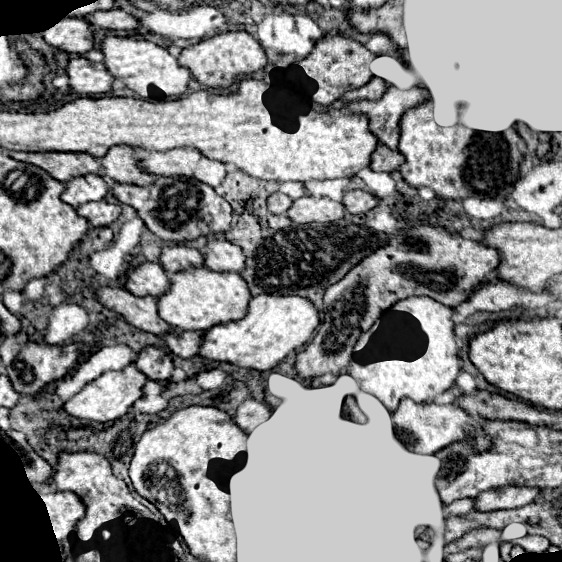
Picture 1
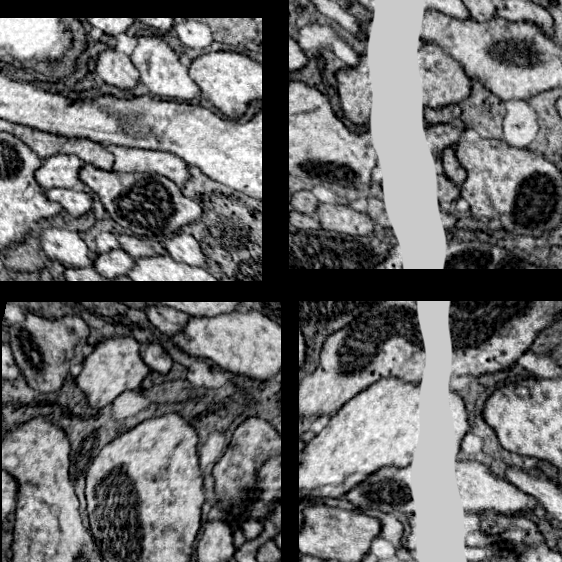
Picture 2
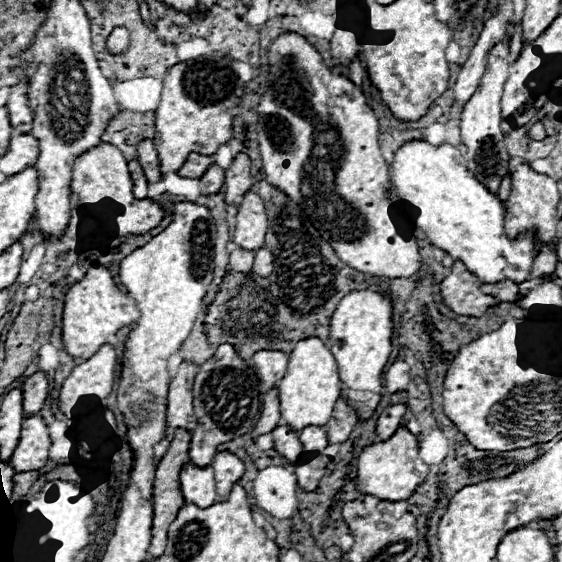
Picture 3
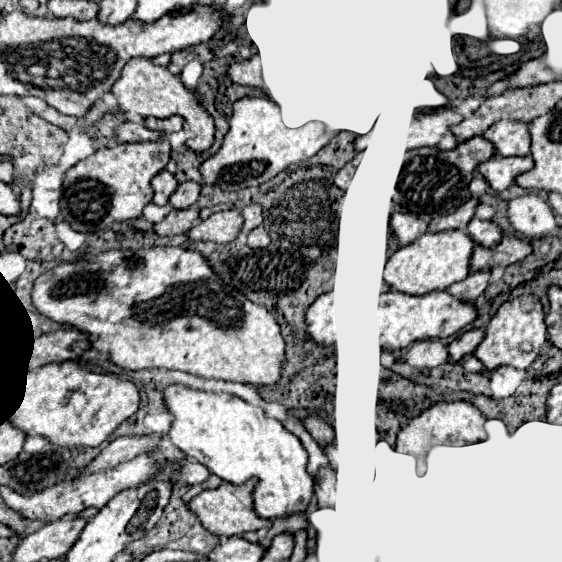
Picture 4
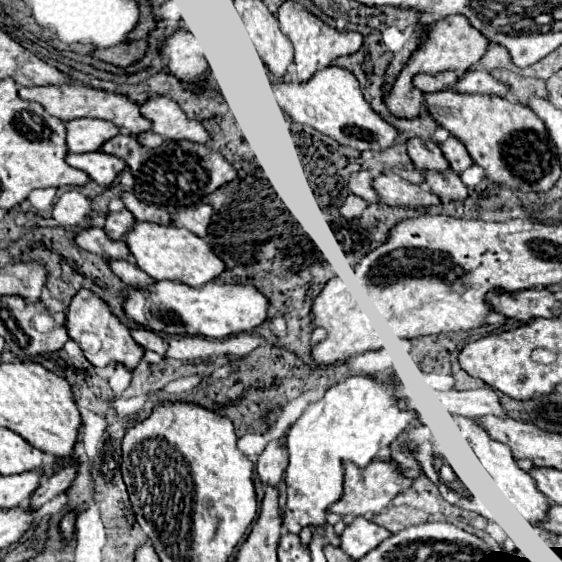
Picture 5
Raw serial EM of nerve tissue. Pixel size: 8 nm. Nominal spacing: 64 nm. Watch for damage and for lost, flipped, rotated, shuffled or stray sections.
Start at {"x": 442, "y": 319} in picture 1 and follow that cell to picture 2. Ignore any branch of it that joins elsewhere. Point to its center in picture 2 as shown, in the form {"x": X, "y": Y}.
{"x": 388, "y": 424}

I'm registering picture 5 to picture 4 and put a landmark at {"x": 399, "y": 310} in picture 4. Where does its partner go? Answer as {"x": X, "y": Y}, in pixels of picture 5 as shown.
{"x": 217, "y": 303}

